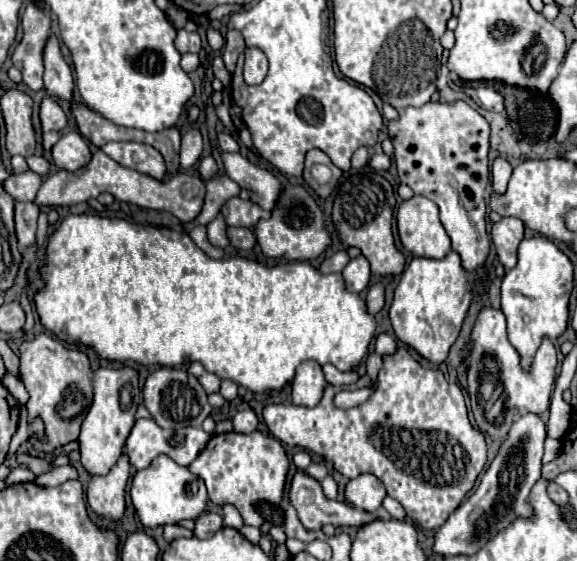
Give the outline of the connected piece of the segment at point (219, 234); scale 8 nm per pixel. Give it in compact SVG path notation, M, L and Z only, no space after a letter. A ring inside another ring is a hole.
M219 214L212 222L206 225L208 242L212 246L216 246L216 248L226 248L228 246L226 228L224 217Z

